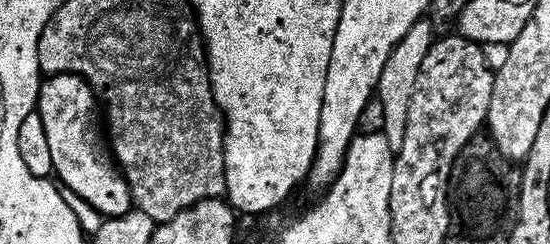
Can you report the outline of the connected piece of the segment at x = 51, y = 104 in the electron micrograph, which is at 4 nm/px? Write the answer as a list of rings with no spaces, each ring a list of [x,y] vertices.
[[[80,76],[47,77],[40,86],[38,113],[42,122],[45,123],[46,138],[49,139],[50,144],[50,157],[53,159],[53,173],[56,176],[60,175],[59,183],[69,193],[72,191],[78,199],[85,200],[94,211],[101,212],[101,217],[113,220],[133,211],[132,191],[102,135],[102,116],[98,111],[98,97],[91,86]]]

